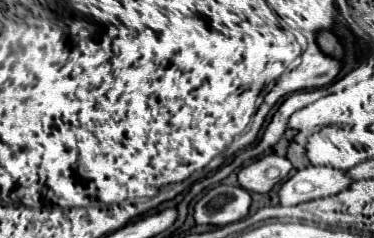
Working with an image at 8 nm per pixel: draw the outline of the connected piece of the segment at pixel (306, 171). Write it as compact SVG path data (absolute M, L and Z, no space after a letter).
M307 166L291 176L281 186L281 204L295 206L307 200L333 196L347 190L355 180L349 178L347 170L333 170L333 166Z

